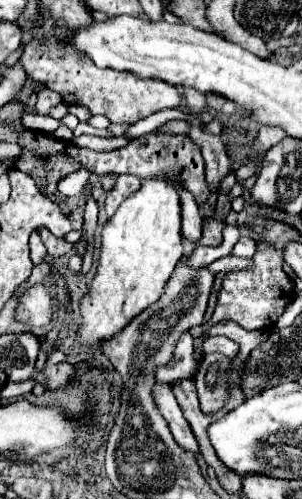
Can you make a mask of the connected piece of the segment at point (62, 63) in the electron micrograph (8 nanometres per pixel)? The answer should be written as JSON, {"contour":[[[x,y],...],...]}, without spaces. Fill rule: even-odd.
{"contour":[[[54,33],[48,37],[32,39],[20,57],[22,67],[36,83],[44,83],[48,89],[56,91],[66,105],[84,105],[92,115],[104,115],[110,123],[132,125],[156,111],[178,107],[182,95],[176,87],[168,83],[158,83],[156,79],[134,79],[134,75],[126,71],[106,71],[94,67],[90,57],[66,47]]]}

